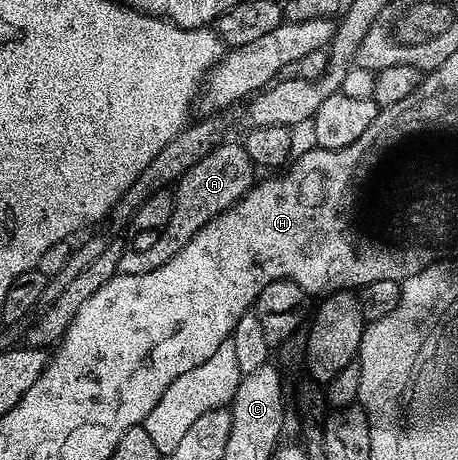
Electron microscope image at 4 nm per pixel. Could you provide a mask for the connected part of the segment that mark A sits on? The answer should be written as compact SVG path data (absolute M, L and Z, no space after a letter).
M221 143L215 149L211 149L176 182L172 195L174 211L170 214L170 223L166 223L166 227L155 234L156 242L145 249L125 248L122 259L118 259L116 272L122 275L146 275L146 271L154 271L162 267L162 263L174 259L174 255L178 255L178 251L182 251L182 247L186 247L186 243L190 243L190 239L194 239L194 235L202 227L206 227L210 219L214 219L219 213L225 213L235 201L239 201L252 188L254 184L252 172L254 166L246 155L243 144Z

